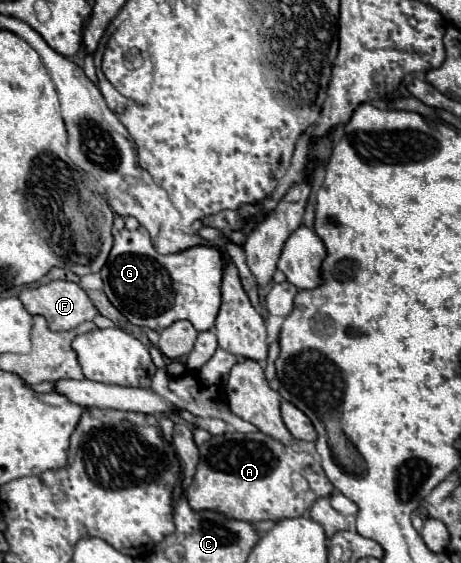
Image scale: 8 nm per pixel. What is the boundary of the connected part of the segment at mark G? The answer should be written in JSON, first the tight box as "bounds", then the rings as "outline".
{"bounds":[101,227,225,331],"outline":[[[145,227],[135,231],[121,229],[109,255],[109,263],[101,269],[105,295],[123,313],[129,323],[161,331],[175,321],[191,321],[195,331],[209,331],[221,305],[221,277],[225,259],[215,247],[199,245],[173,255],[161,255],[153,249]]]}

